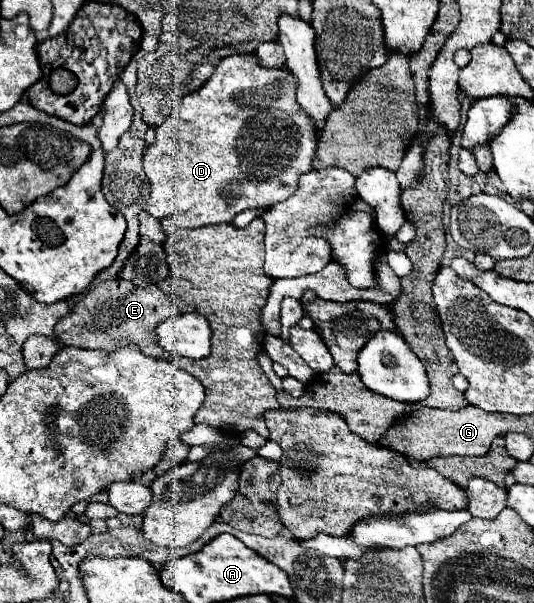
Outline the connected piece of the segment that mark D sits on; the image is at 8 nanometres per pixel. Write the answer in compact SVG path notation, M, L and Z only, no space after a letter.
M232 54L224 60L220 60L220 64L216 66L216 72L212 74L212 78L200 90L184 96L182 108L178 108L168 118L164 118L164 124L160 124L160 126L150 126L148 124L149 128L144 137L147 146L143 152L142 166L144 173L148 176L152 192L150 192L150 198L148 198L146 212L150 216L158 218L158 220L162 220L166 216L172 216L172 218L176 218L176 224L180 228L200 228L200 226L208 226L208 224L232 222L238 212L252 210L252 208L268 212L276 202L286 200L288 196L292 196L296 186L298 186L298 178L312 170L312 158L314 158L314 152L318 148L318 136L316 136L316 130L314 130L316 128L314 120L308 114L304 114L302 106L296 102L296 88L298 88L298 82L294 80L294 74L290 72L288 66L266 68L258 62L256 54Z

